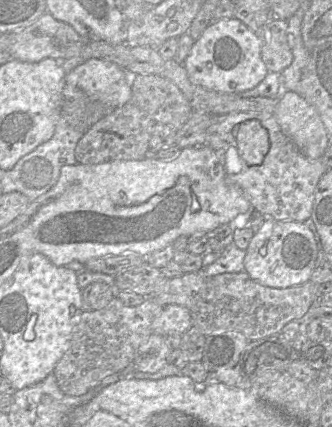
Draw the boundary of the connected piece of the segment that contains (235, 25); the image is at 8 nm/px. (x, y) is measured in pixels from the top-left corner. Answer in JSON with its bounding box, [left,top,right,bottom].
[183,18,269,93]

